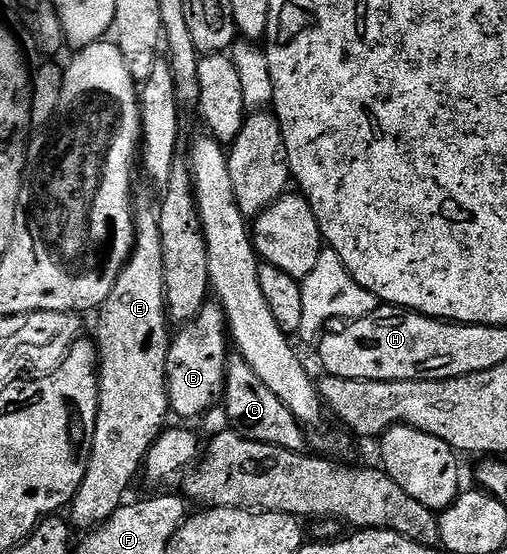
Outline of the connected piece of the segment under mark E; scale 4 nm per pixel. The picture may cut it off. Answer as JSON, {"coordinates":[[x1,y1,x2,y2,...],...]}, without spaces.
{"coordinates":[[145,203,135,211,135,242,133,254,119,273,111,297,99,309,101,320,97,323,95,342,99,352,99,413,95,421,95,437,91,445,91,457,87,473,79,485,71,504,71,523,78,532,88,533,94,527,103,526,126,502,125,494,136,475,143,471,149,451,157,443,162,431,166,430,165,418,170,418,169,390,167,389,167,357,171,342,171,320,165,307,165,265,163,263,163,237,161,216,158,208]]}

